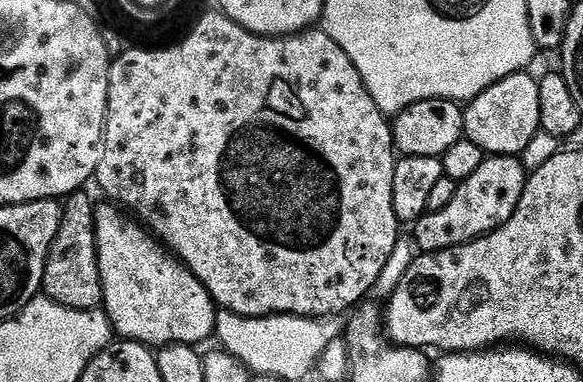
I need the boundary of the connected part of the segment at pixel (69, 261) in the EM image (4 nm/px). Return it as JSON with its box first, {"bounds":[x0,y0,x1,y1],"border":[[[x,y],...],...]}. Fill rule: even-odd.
{"bounds":[43,192,102,311],"border":[[[85,192],[68,195],[64,203],[65,215],[59,228],[59,236],[55,236],[53,247],[47,260],[45,269],[45,284],[43,287],[44,297],[50,298],[52,302],[58,302],[72,310],[96,311],[102,305],[101,296],[101,273],[97,263],[97,231],[93,228],[93,211],[95,202],[85,195]]]}

